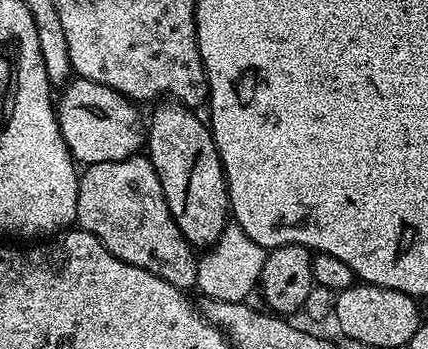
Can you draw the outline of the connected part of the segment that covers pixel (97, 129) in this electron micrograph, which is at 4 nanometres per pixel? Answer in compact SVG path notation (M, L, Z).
M75 77L59 94L62 95L56 98L58 127L75 163L124 160L135 157L143 149L144 118L138 115L139 107L120 92L87 78Z

